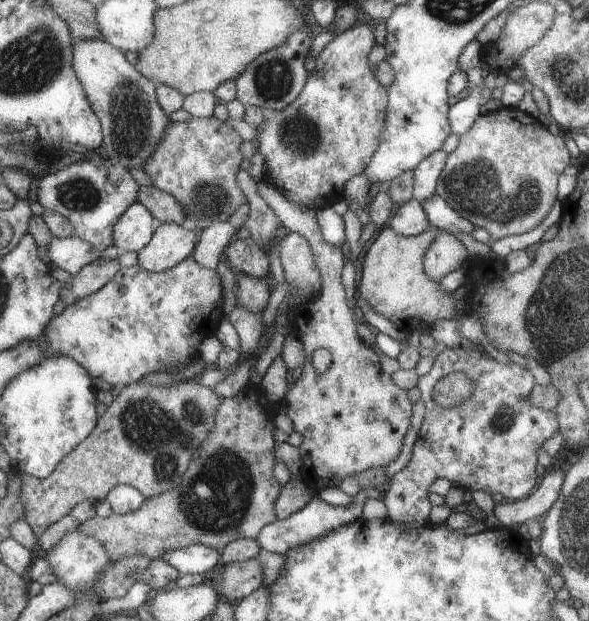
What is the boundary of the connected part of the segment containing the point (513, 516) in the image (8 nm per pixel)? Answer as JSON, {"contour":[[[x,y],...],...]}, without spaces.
{"contour":[[[552,466],[552,471],[540,481],[537,491],[529,498],[502,501],[494,507],[493,515],[504,528],[517,529],[527,520],[542,519],[559,497],[565,475],[565,467]]]}

